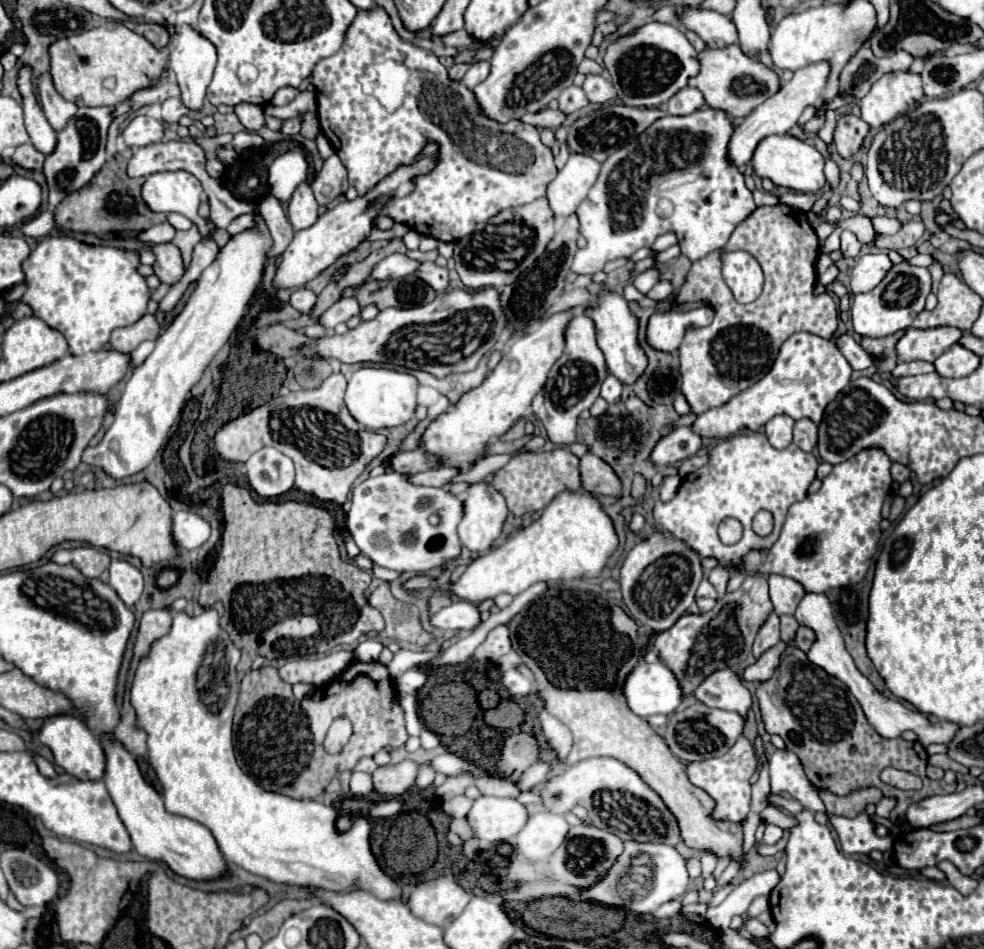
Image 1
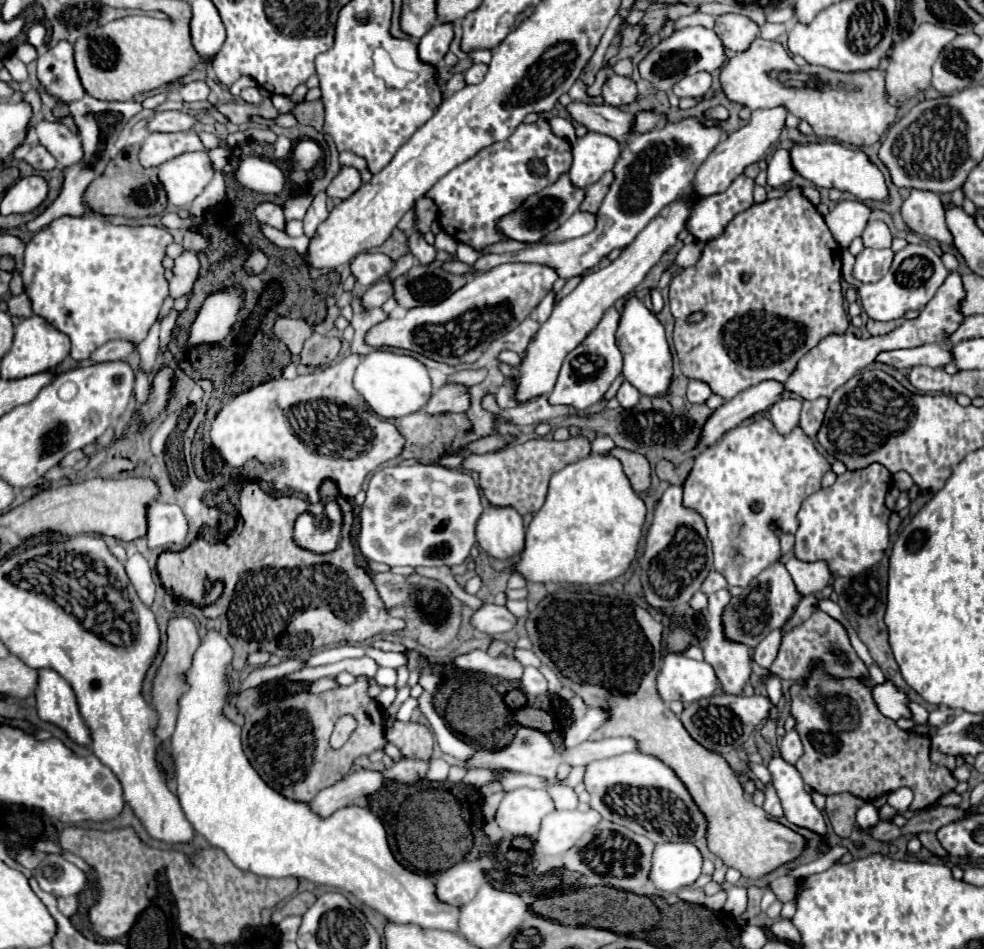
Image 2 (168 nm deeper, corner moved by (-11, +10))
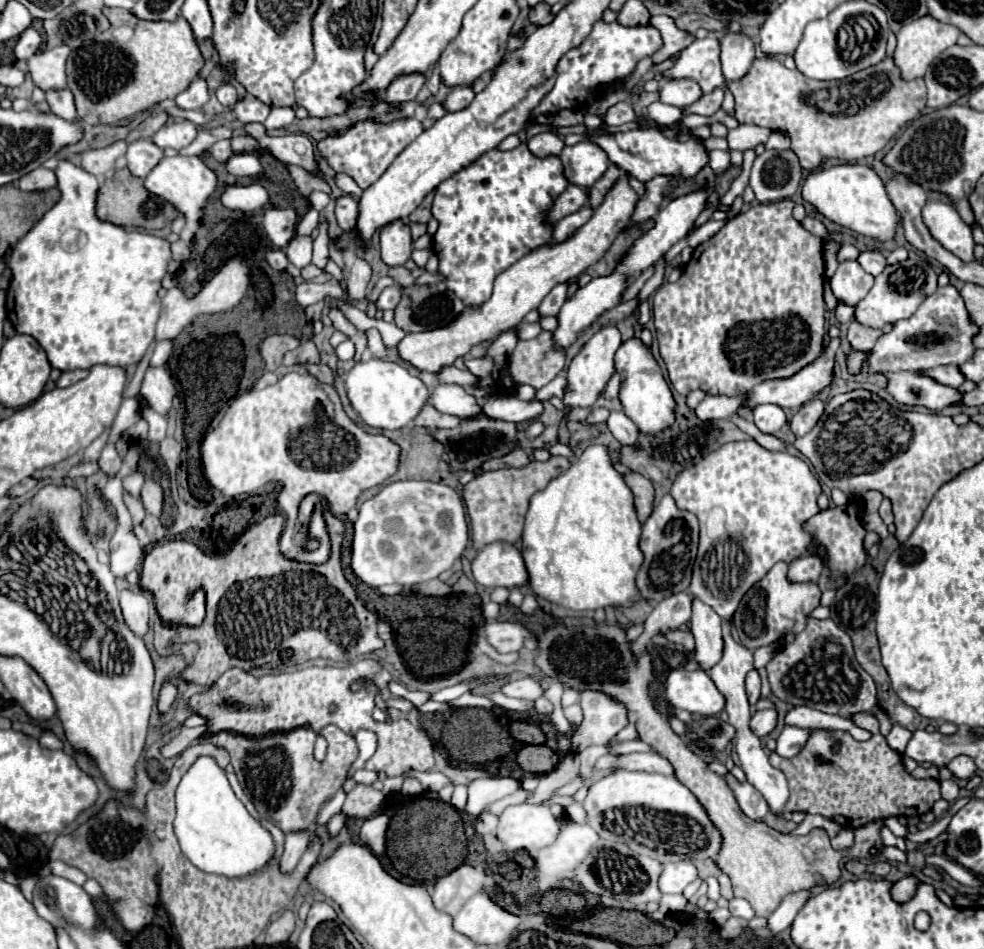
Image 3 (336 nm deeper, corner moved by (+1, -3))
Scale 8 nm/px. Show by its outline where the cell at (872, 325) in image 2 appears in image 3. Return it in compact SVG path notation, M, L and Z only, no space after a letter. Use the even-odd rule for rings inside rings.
M856 321L850 323L850 329L848 329L848 341L852 343L852 347L856 351L868 351L872 349L872 345L878 341L878 337L882 335L880 329L870 329L870 327L864 327Z

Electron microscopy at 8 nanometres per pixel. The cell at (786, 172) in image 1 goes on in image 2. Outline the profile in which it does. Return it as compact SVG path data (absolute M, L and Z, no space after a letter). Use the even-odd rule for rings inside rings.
M816 142L808 146L796 144L792 150L792 164L796 172L818 188L838 188L840 192L850 192L858 202L878 200L888 202L888 186L882 170L858 148L846 148L836 142Z

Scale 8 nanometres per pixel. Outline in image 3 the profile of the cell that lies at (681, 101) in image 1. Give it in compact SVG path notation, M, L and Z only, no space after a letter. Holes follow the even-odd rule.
M674 79L662 81L660 85L660 101L674 107L688 107L702 97L702 91L692 79Z

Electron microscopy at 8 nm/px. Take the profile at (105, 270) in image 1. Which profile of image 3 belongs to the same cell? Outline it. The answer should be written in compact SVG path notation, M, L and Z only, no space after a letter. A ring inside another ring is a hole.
M58 159L58 165L54 169L56 173L56 181L58 181L58 189L62 193L60 201L32 227L32 231L22 237L16 247L12 249L12 255L10 255L10 263L8 267L12 269L12 281L10 281L10 287L8 287L8 299L6 299L6 311L8 311L8 319L12 321L14 329L18 333L24 333L24 335L32 335L40 345L42 349L46 351L48 355L48 361L54 369L60 369L60 371L74 371L74 369L90 369L98 363L106 363L106 365L112 365L112 367L124 367L128 369L130 365L136 365L142 355L146 353L150 341L154 339L154 329L156 329L156 319L158 319L158 313L160 313L160 297L158 297L158 289L162 287L160 281L162 277L166 275L166 265L170 263L172 259L172 253L170 253L170 243L166 239L160 239L156 235L148 235L148 233L140 233L140 231L126 231L124 227L118 227L118 225L112 225L112 223L106 223L106 221L100 221L94 213L94 205L96 205L96 191L98 191L98 179L90 173L86 173L82 167L74 165L74 163L68 163L64 159Z

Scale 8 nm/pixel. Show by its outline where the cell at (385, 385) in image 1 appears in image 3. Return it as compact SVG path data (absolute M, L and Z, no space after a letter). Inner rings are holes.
M366 359L356 363L344 379L346 395L354 407L354 411L360 415L360 419L376 429L400 429L414 421L414 417L420 413L428 399L428 389L420 381L420 377L414 377L398 363L386 361L386 359Z

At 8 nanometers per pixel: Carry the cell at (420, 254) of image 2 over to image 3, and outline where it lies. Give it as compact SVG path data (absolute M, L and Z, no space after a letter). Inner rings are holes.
M396 221L380 231L382 261L386 265L404 265L412 255L412 237L410 227L404 221Z

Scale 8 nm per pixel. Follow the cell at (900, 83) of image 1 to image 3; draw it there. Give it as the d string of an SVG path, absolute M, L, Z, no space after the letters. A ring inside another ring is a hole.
M920 17L904 25L898 33L894 63L904 81L918 79L926 73L932 59L944 49L952 47L960 31L954 25L936 21L934 17Z

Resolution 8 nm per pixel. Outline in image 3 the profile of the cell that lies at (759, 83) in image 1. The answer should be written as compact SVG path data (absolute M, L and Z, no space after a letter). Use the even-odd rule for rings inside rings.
M764 55L752 61L752 67L742 79L728 81L728 89L734 95L734 117L738 123L786 131L792 139L790 149L798 155L806 171L818 169L822 159L858 161L876 155L900 127L926 107L924 79L902 81L890 57L854 73L838 85L808 79L798 69L790 71L774 57ZM848 81L852 81L852 85L844 87Z

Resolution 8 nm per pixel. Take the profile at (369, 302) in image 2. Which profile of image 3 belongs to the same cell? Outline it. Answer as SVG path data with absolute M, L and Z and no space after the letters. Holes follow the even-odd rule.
M394 285L394 287L386 287L380 297L376 299L376 309L380 311L386 311L386 309L394 309L400 301L400 285Z

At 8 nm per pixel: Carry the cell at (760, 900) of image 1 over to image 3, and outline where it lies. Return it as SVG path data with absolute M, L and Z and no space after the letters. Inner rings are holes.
M730 899L730 905L728 905L730 913L736 915L736 917L742 917L742 919L752 919L756 913L752 909L752 905L746 901L746 899Z

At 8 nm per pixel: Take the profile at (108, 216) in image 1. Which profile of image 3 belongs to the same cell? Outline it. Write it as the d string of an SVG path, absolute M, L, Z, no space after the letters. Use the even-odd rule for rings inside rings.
M118 169L110 179L106 179L102 183L102 187L98 189L98 197L96 197L96 215L102 221L120 225L120 227L142 227L142 229L162 229L166 227L178 213L176 209L172 209L172 205L168 205L166 201L162 201L160 197L152 195L146 191L144 183L140 179L136 179L134 175L130 175L128 169Z

